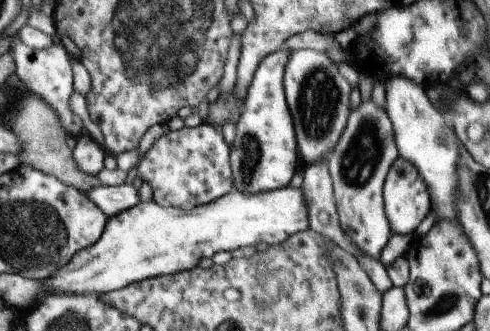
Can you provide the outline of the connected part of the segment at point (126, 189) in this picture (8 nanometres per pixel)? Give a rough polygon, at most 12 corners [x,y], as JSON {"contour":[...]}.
{"contour":[[133,184],[98,186],[86,195],[108,218],[140,199]]}

